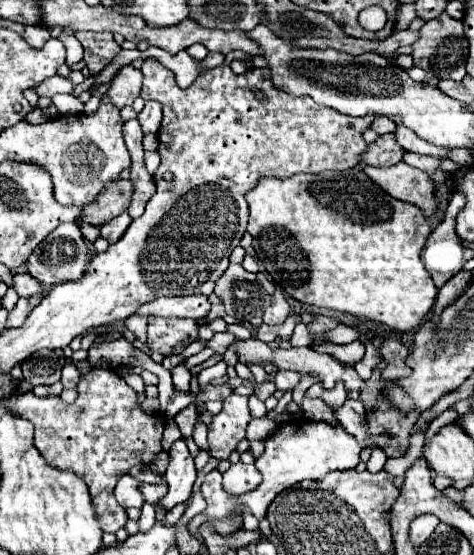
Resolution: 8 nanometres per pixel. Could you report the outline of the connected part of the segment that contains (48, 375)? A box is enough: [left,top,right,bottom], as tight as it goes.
[24,349,64,385]

